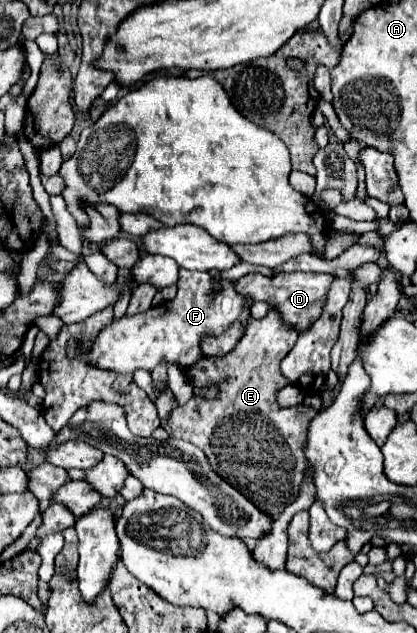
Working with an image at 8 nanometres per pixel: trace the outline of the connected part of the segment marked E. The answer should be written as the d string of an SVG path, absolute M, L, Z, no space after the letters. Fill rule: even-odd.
M269 307L265 317L249 321L247 333L231 353L217 359L207 357L207 361L201 361L187 373L193 387L219 385L219 397L207 401L195 395L183 407L173 407L169 421L161 423L171 437L199 447L219 477L235 485L239 493L265 513L271 513L271 517L279 517L299 493L307 465L303 451L303 445L307 445L307 427L317 415L307 405L281 409L275 401L275 393L289 383L283 381L279 363L295 341L297 329L283 323L277 307Z

